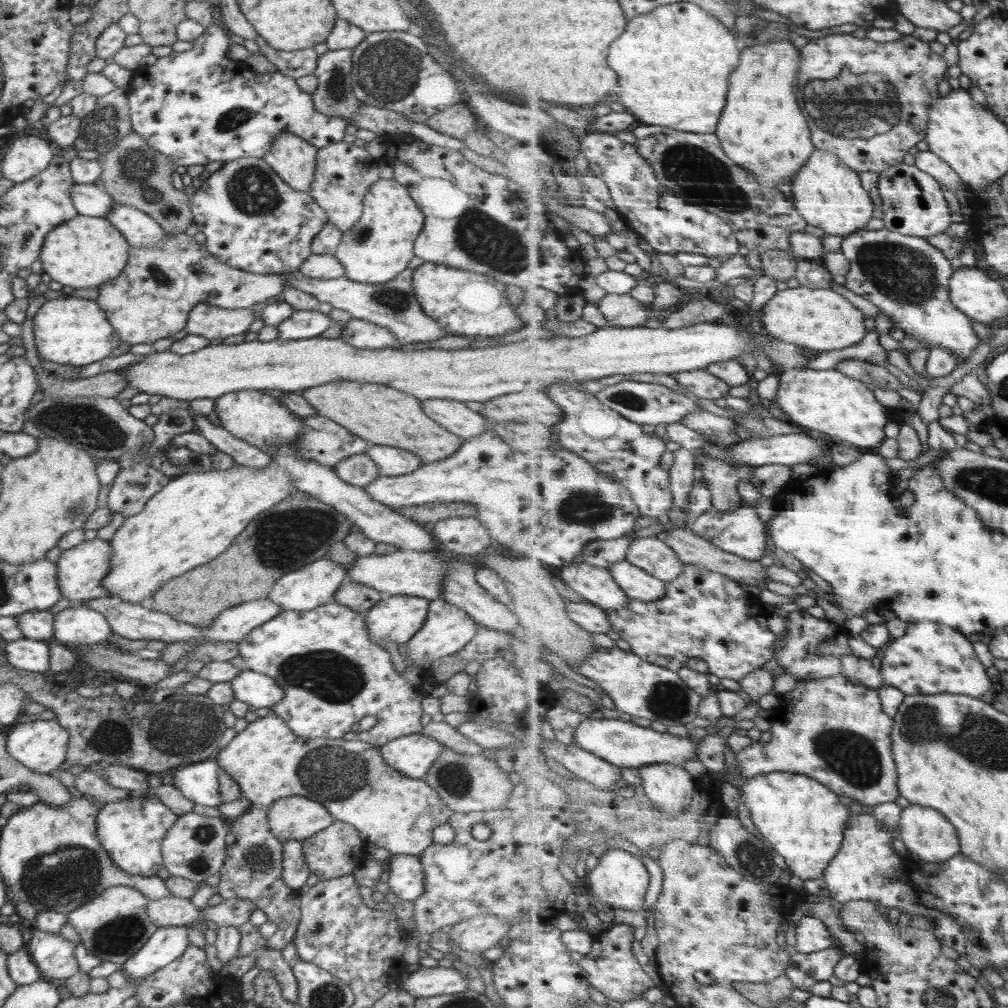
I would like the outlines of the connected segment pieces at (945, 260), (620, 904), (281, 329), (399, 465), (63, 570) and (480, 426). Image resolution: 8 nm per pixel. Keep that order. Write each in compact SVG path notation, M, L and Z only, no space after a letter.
M884 228L882 230L863 230L852 233L843 240L841 252L851 260L852 271L842 280L844 285L854 293L870 300L880 307L893 326L905 332L905 338L927 338L931 343L930 352L938 346L956 352L964 363L979 348L982 339L974 330L973 319L957 304L954 304L950 291L950 280L955 274L950 258L941 249L935 248L927 238L906 236Z
M610 849L591 872L587 884L596 899L609 903L613 908L640 911L644 908L650 888L650 870L639 855L626 850Z
M302 309L295 310L277 329L281 340L303 340L321 337L333 324L331 317L320 310Z
M374 445L372 448L366 448L365 453L378 465L382 476L402 476L424 465L418 455L402 448Z
M95 537L92 540L84 541L74 548L62 550L58 561L56 562L56 577L58 585L62 591L62 598L66 597L75 606L79 606L82 601L90 599L110 597L108 589L102 587L102 580L110 570L110 556L112 556L112 545L109 540L102 540Z
M436 398L422 400L420 403L426 415L463 441L484 434L489 428L490 424L484 415L471 410L464 403Z

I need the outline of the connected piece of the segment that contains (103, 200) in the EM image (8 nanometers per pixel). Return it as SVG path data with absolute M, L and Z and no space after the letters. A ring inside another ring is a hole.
M100 183L76 184L70 188L70 198L78 215L105 218L117 204Z

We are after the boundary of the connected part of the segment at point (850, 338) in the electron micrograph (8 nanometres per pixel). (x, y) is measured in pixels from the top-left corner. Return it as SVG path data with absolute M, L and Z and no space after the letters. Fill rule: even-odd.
M808 286L779 292L762 310L766 335L816 351L832 351L860 344L868 336L864 310L832 289Z

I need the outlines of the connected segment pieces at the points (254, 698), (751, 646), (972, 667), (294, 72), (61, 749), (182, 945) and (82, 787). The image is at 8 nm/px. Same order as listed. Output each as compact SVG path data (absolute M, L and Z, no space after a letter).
M244 670L231 681L236 700L240 700L256 709L272 709L285 696L284 690L270 676Z
M686 564L684 574L668 582L668 596L656 602L630 598L628 608L606 608L606 611L610 615L613 630L631 645L631 651L638 656L676 672L694 658L704 659L709 664L710 673L721 679L731 678L740 682L776 657L774 644L778 640L778 632L774 632L774 624L770 624L770 620L774 620L775 611L764 609L763 606L756 591L742 581L704 566Z
M936 621L910 623L908 633L896 639L885 652L883 671L885 686L900 688L906 695L938 695L942 693L974 696L992 704L996 695L988 668L982 664L974 643L957 628Z
M262 37L254 40L259 46L260 52L268 61L276 65L276 70L284 76L297 79L302 76L313 74L319 54L314 48L303 48L302 50L276 50L272 48Z
M32 720L26 724L16 724L12 732L6 735L7 752L21 764L30 768L33 772L42 774L54 774L67 758L67 745L69 733L53 720Z
M185 925L158 927L148 942L132 958L122 964L121 970L129 978L140 980L160 971L178 960L188 948L189 928Z
M88 767L84 772L75 776L74 786L82 795L92 795L92 797L96 797L104 803L124 800L130 795L129 790L116 788L108 784L106 780L96 776L96 773Z

